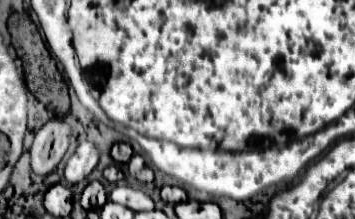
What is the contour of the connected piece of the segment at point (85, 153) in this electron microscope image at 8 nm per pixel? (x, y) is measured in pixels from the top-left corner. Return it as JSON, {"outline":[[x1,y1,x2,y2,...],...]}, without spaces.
{"outline":[[81,142,77,150,71,154,71,158,65,164,65,178,67,182,75,184,81,182,85,176,91,174,91,170,99,162,99,148,93,142]]}

